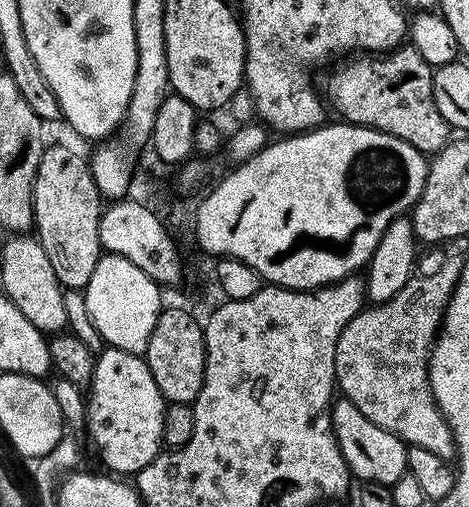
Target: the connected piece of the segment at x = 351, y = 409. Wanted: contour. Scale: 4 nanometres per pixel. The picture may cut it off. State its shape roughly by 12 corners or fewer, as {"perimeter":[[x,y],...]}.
{"perimeter":[[353,402],[332,403],[331,425],[356,481],[392,485],[408,445]]}

